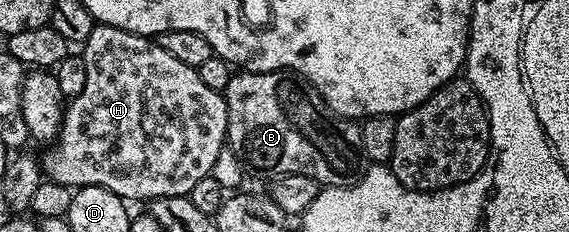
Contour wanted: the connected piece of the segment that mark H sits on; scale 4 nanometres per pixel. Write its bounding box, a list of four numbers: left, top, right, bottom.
[40,23,227,203]

